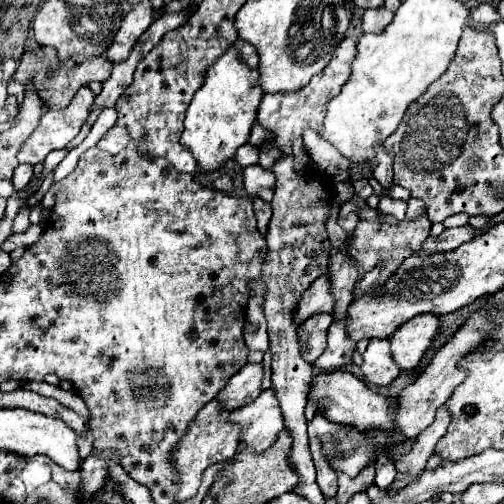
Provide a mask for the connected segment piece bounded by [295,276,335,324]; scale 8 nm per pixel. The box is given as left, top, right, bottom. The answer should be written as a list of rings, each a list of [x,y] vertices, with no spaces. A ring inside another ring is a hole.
[[[321,276],[317,278],[317,282],[313,282],[301,296],[301,302],[297,302],[295,308],[295,320],[297,324],[303,324],[307,318],[311,318],[313,314],[319,312],[333,312],[333,296],[331,296],[331,288],[329,288],[329,276]]]

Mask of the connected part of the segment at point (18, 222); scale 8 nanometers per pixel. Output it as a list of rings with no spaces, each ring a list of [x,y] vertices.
[[[23,198],[23,206],[13,220],[13,232],[23,232],[27,230],[27,226],[29,226],[29,206],[27,206],[27,198]]]

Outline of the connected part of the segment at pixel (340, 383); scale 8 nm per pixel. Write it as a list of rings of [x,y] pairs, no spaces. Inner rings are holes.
[[[337,370],[337,372],[327,372],[327,374],[317,374],[311,380],[309,388],[309,400],[317,406],[317,410],[331,422],[337,424],[351,424],[357,430],[365,428],[381,428],[385,432],[393,432],[393,408],[395,400],[389,400],[365,386],[363,380],[355,378],[349,372]]]

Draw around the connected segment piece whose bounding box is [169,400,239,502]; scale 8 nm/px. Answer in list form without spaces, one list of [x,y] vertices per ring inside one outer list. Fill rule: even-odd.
[[[211,400],[209,404],[203,406],[203,410],[199,410],[195,420],[189,424],[189,430],[183,434],[183,438],[177,442],[177,446],[169,452],[169,460],[173,460],[171,464],[179,472],[179,478],[181,478],[179,492],[175,496],[179,502],[189,500],[197,494],[207,466],[211,466],[215,462],[225,462],[229,458],[233,458],[233,454],[237,452],[239,428],[237,428],[237,424],[229,424],[227,416],[229,416],[229,412],[221,410],[219,402]]]

